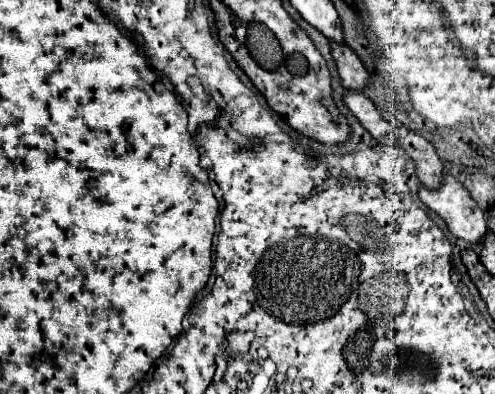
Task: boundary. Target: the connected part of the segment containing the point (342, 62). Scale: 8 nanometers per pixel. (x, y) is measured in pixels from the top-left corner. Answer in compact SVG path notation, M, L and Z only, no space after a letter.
M329 42L331 44L331 54L337 64L337 72L341 78L341 84L345 90L363 90L369 82L369 72L361 64L359 56L341 42Z

